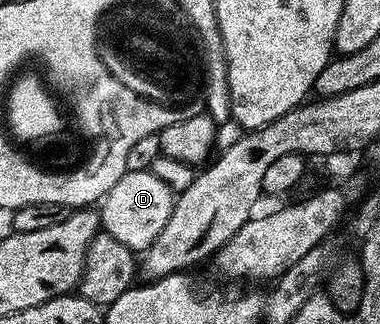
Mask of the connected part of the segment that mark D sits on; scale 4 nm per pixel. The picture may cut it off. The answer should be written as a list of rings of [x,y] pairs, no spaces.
[[[151,170],[126,171],[111,188],[99,204],[101,225],[104,231],[111,233],[115,241],[123,241],[135,253],[144,253],[149,246],[163,233],[167,217],[171,217],[175,193],[163,183]]]

